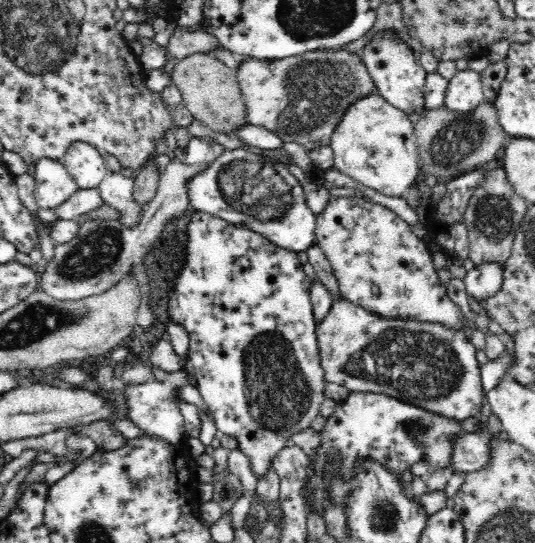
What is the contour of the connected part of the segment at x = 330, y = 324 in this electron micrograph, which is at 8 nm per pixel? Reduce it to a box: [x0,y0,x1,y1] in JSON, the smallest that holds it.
[316,298,485,423]

